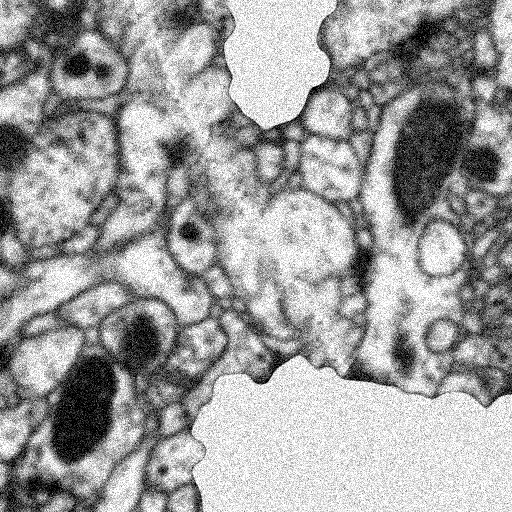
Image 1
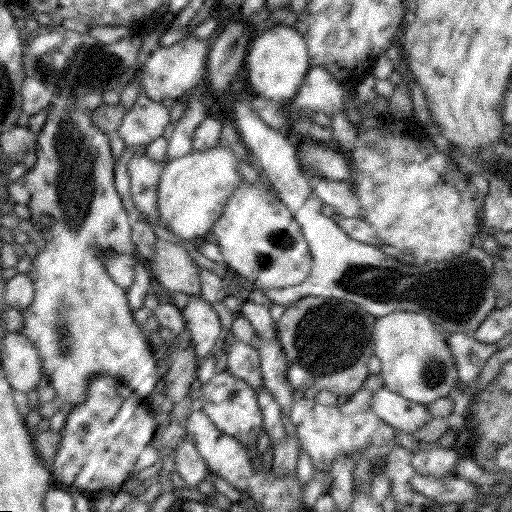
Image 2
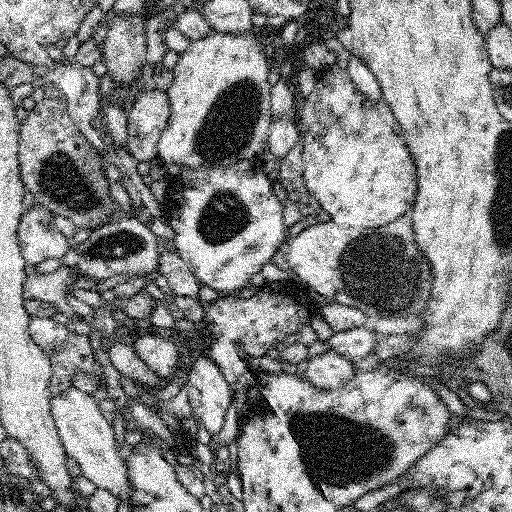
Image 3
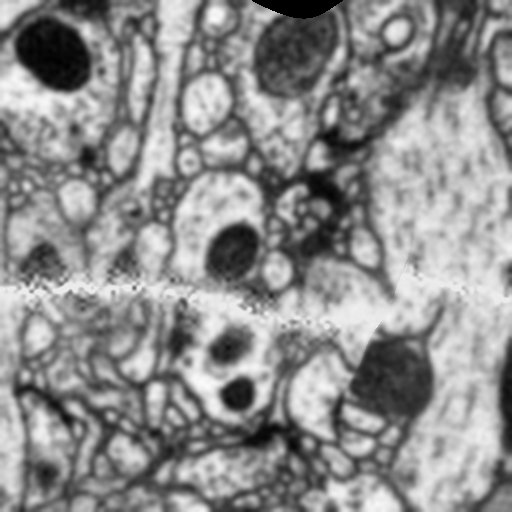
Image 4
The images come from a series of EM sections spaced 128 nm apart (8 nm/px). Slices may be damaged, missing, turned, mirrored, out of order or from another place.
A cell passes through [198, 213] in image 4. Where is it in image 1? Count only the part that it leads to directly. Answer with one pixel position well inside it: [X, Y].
[307, 234]

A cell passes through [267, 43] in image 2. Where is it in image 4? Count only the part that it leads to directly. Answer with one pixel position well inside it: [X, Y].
[208, 100]

